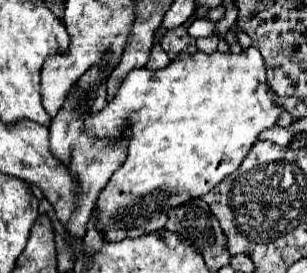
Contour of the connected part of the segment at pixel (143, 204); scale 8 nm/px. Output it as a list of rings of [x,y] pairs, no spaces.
[[[254,46],[240,54],[182,52],[162,70],[134,68],[106,108],[86,120],[98,138],[120,136],[124,124],[130,126],[128,156],[96,202],[104,238],[122,240],[164,228],[170,208],[204,196],[230,176],[260,132],[278,126],[282,112],[270,98],[266,66]]]

